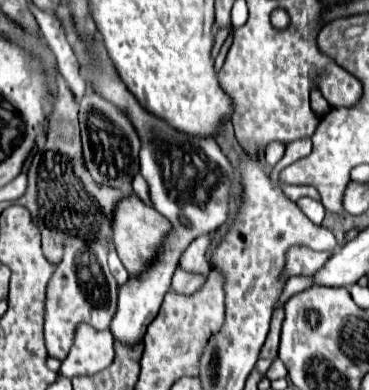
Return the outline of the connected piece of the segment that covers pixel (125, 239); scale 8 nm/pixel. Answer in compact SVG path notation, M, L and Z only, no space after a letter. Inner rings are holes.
M137 195L123 199L117 207L119 209L115 213L115 223L113 223L113 243L115 243L119 259L121 259L123 267L127 269L129 277L139 277L161 255L163 243L169 237L171 225L161 213L157 213L153 207L145 205Z

